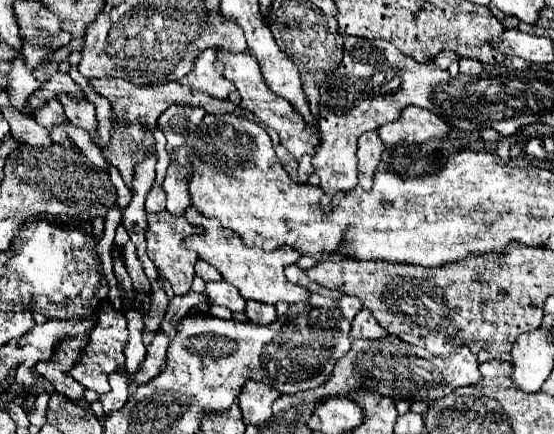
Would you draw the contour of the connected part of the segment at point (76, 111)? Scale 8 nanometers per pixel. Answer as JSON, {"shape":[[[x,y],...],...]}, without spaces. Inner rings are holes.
{"shape":[[[61,93],[57,99],[61,101],[67,119],[69,119],[75,127],[81,127],[81,129],[89,131],[93,143],[97,143],[97,139],[95,139],[97,121],[95,121],[95,107],[93,107],[93,103],[89,103],[87,99],[73,99],[73,97],[63,95],[63,93]]]}

